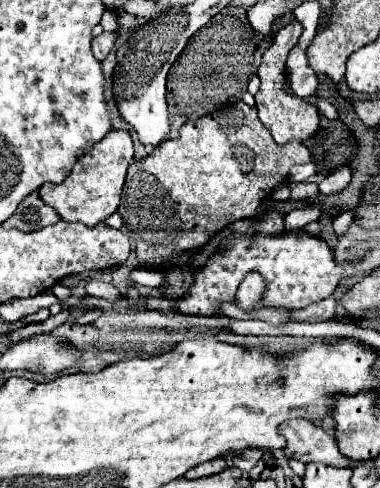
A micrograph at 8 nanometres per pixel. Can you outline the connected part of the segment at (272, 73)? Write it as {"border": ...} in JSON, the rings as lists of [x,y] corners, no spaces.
{"border":[[[294,20],[292,24],[288,24],[286,28],[282,28],[270,48],[264,52],[264,58],[262,58],[262,64],[258,68],[258,78],[260,78],[260,92],[256,94],[256,110],[258,110],[258,118],[260,122],[270,130],[272,138],[276,140],[276,144],[284,146],[284,144],[290,144],[290,142],[304,142],[308,138],[312,138],[318,128],[320,128],[320,114],[318,114],[318,108],[314,104],[308,104],[306,100],[298,98],[292,88],[290,88],[290,82],[288,82],[288,76],[286,76],[286,58],[288,58],[288,52],[296,46],[298,38],[302,34],[302,26],[298,20]]]}

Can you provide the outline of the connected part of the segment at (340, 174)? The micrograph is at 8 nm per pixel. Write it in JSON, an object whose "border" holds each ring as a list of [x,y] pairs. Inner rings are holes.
{"border":[[[344,166],[344,168],[340,168],[340,170],[332,172],[332,174],[328,174],[320,182],[320,194],[324,194],[324,196],[338,194],[340,190],[344,190],[344,186],[350,182],[350,178],[352,178],[352,172],[350,172],[348,166]]]}

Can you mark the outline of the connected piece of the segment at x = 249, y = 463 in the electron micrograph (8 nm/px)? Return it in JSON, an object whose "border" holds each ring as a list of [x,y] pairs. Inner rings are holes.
{"border":[[[246,448],[244,452],[236,452],[234,456],[232,456],[232,464],[236,466],[236,468],[240,468],[240,470],[244,470],[244,472],[248,472],[248,470],[252,470],[254,466],[256,466],[256,462],[262,458],[262,450],[258,448]]]}

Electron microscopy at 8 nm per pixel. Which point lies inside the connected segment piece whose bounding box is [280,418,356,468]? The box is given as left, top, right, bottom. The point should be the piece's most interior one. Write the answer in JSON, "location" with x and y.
{"location":[305,441]}

